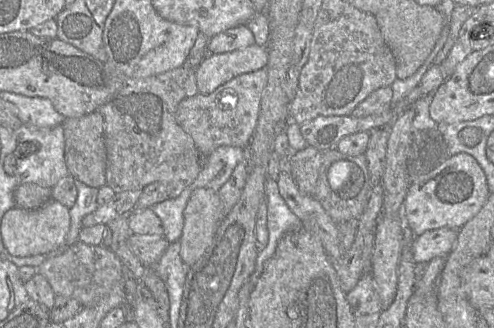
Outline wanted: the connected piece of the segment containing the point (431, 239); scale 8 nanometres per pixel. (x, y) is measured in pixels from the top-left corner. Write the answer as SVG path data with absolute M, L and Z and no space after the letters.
M441 228L415 237L411 249L416 264L428 263L435 257L447 257L455 246L458 231Z

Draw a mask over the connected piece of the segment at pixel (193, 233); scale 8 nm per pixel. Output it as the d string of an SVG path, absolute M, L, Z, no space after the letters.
M193 190L184 210L184 226L179 240L180 257L189 268L207 251L224 217L223 203L216 191Z

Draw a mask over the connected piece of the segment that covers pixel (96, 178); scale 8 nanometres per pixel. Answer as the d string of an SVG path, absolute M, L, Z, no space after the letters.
M99 111L80 117L66 118L63 123L64 157L69 175L83 184L101 188L106 185L106 146L104 140L104 118Z

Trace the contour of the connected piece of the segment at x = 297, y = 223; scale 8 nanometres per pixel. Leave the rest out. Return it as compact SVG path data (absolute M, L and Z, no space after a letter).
M268 176L265 179L265 200L267 202L268 242L258 253L255 270L249 277L254 288L267 260L275 253L278 241L284 234L304 228L299 217L292 212L281 196L277 180Z

